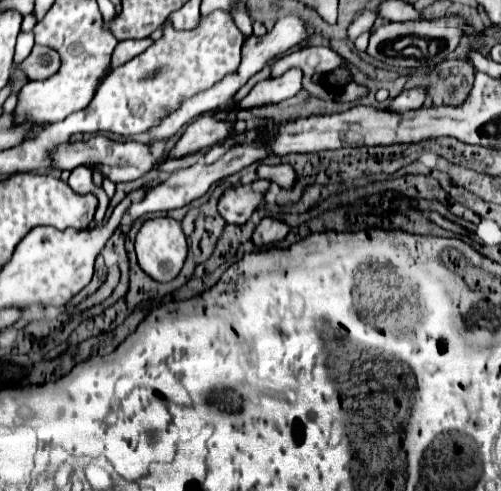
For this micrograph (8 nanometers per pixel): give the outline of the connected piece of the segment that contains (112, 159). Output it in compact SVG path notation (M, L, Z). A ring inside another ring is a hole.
M95 134L89 140L69 140L61 146L57 146L57 150L53 150L53 154L49 154L49 158L53 158L53 168L59 170L73 170L75 166L89 166L93 170L99 170L103 176L107 176L109 180L117 182L127 182L127 180L135 180L139 176L143 176L147 170L151 170L151 166L157 166L161 172L175 172L187 166L193 166L199 158L199 154L193 156L185 156L181 160L165 160L163 158L155 158L149 150L147 144L139 144L139 142L115 142L109 140L103 134Z

